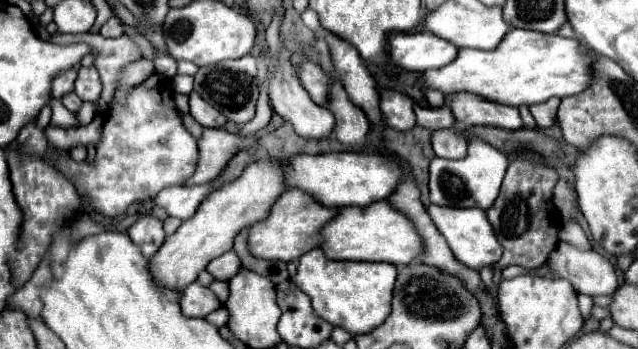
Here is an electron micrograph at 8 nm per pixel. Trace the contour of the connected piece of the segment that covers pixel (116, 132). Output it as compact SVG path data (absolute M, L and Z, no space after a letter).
M155 73L153 77L145 79L143 83L135 85L133 91L127 97L125 105L119 105L113 101L113 107L109 115L105 117L103 125L103 139L97 145L97 155L95 155L95 165L85 163L75 163L69 157L45 157L49 163L53 163L69 181L77 187L77 193L87 201L91 211L97 211L105 217L117 217L127 211L131 203L137 203L139 213L145 213L151 209L151 201L163 187L169 185L183 185L183 181L193 175L195 163L197 163L197 141L195 137L183 127L179 111L175 107L173 100L174 91L171 87L171 80Z

